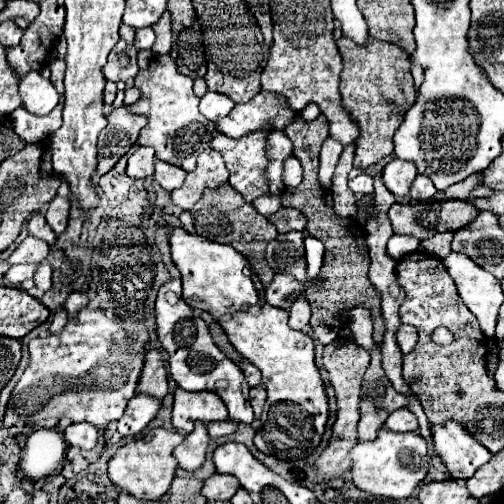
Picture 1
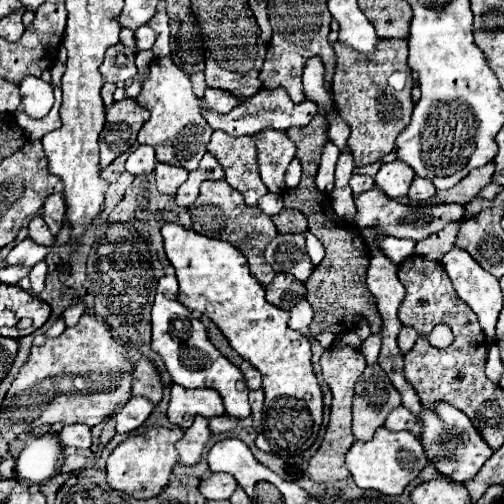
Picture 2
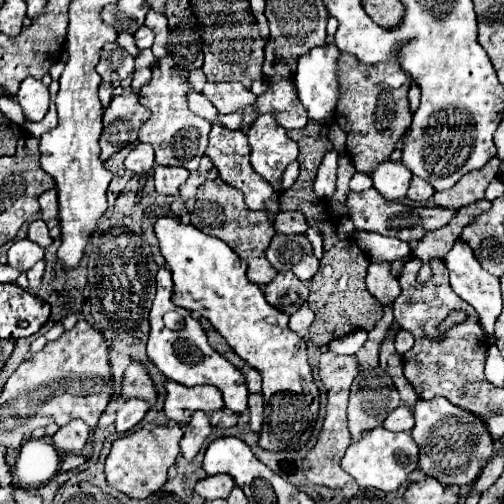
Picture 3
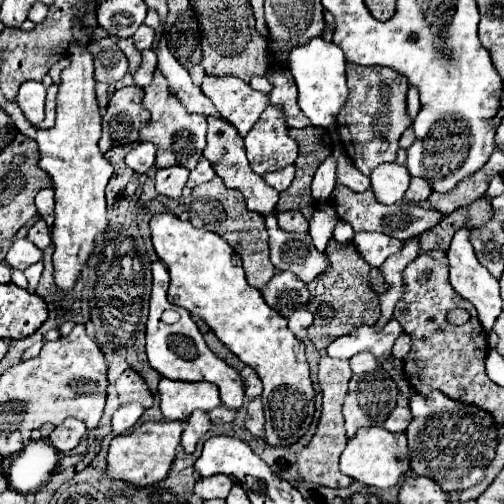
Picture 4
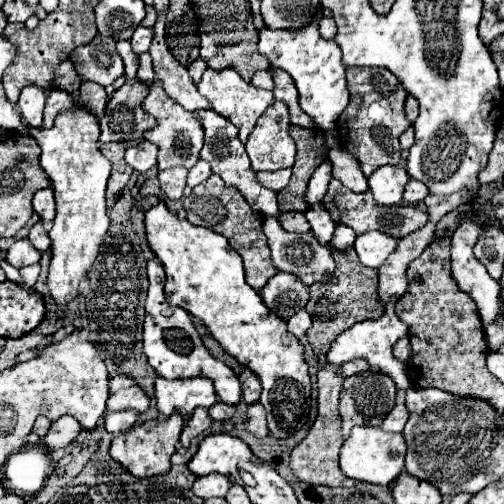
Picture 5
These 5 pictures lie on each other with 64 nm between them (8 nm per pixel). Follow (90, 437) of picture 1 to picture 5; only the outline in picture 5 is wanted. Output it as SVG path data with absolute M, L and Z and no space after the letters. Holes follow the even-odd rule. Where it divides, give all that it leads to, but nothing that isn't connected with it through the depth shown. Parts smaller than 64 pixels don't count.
M62 416L62 420L52 422L50 432L44 436L44 444L48 448L54 448L54 450L56 448L66 448L76 440L76 436L80 432L82 432L82 426L80 426L80 422L76 418Z

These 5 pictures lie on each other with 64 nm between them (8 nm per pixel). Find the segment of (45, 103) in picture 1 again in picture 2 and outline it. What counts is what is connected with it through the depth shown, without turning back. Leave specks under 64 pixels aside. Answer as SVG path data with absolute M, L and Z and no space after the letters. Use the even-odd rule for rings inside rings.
M26 76L20 82L20 96L24 112L32 118L46 116L54 106L54 86L36 76Z

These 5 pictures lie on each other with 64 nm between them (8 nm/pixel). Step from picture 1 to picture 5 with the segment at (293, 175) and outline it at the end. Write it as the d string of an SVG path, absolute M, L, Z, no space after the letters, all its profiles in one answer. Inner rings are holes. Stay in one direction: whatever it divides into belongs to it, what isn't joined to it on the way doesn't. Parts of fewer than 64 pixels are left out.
M290 168L278 170L278 172L256 172L256 178L260 180L260 184L264 184L264 188L270 188L270 190L276 190L276 192L280 192L282 188L288 186L290 176L292 176Z

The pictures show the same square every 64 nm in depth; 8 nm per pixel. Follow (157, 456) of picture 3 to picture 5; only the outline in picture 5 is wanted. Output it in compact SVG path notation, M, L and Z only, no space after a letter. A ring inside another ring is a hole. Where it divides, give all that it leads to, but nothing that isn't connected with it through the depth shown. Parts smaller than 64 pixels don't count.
M168 416L168 418L156 418L148 420L144 424L138 424L130 428L128 432L122 432L114 436L110 446L110 456L114 462L118 462L126 472L130 472L136 478L152 478L166 474L170 470L170 458L174 454L176 442L180 438L184 420L182 416Z

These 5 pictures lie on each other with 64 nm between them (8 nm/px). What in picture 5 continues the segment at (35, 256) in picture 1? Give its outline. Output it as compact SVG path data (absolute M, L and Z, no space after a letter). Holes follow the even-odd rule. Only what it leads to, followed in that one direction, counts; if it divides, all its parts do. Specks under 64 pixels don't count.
M14 240L10 250L8 250L8 256L6 256L6 262L10 262L14 268L24 268L24 266L30 266L30 264L38 264L40 260L40 252L30 244L30 240Z

